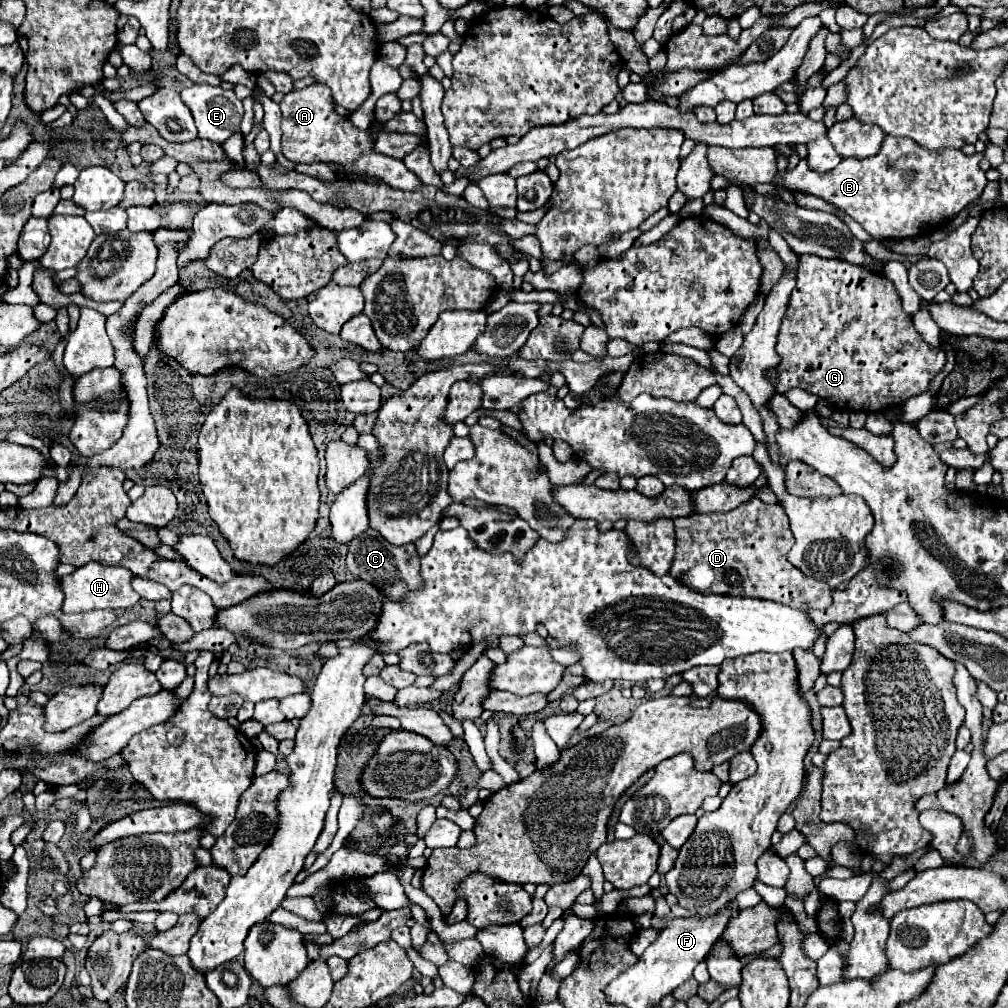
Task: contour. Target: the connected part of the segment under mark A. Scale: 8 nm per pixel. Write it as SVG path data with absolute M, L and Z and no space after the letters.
M312 84L302 90L288 92L280 102L282 108L282 154L296 164L336 162L356 174L372 174L400 190L420 188L420 178L410 172L402 160L388 158L372 150L372 138L366 130L358 130L344 116L334 112L332 92L324 84Z

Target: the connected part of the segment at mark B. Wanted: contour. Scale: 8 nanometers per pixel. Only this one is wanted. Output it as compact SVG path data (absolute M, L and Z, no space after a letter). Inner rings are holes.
M888 134L876 156L864 160L846 158L824 174L810 170L807 158L802 158L794 170L776 176L772 184L780 182L792 192L808 192L842 208L872 236L872 240L898 240L924 236L954 220L972 204L988 184L984 170L980 168L983 157L984 152L966 156L956 148L926 150L910 138Z

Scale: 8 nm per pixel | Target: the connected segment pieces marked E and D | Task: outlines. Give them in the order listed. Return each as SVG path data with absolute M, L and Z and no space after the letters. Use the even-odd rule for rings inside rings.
M192 84L180 92L184 104L190 108L198 138L212 142L224 142L230 134L240 130L242 120L242 102L232 90L208 84Z
M752 498L730 512L676 518L674 526L676 554L670 576L696 592L774 600L796 610L828 608L832 602L832 590L824 582L804 576L788 562L788 550L794 538L780 504L766 504Z

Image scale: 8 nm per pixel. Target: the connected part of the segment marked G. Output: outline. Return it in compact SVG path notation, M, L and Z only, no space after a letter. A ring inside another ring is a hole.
M802 254L798 262L796 288L792 290L776 344L776 352L782 358L776 372L776 390L784 394L786 390L798 386L840 410L880 412L894 408L910 396L924 392L930 386L930 380L942 370L946 362L944 350L930 348L940 346L938 336L940 328L928 312L916 312L910 318L902 310L902 300L886 276L872 274L868 268L846 260Z

